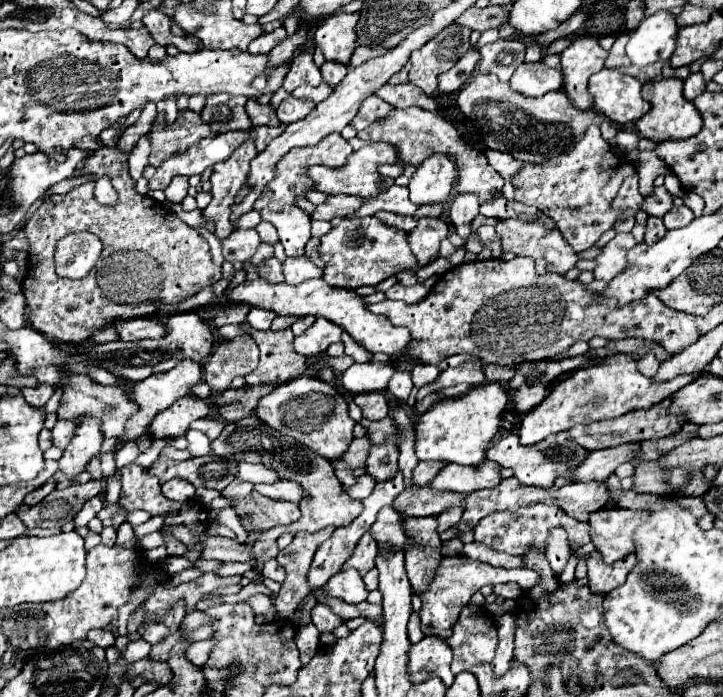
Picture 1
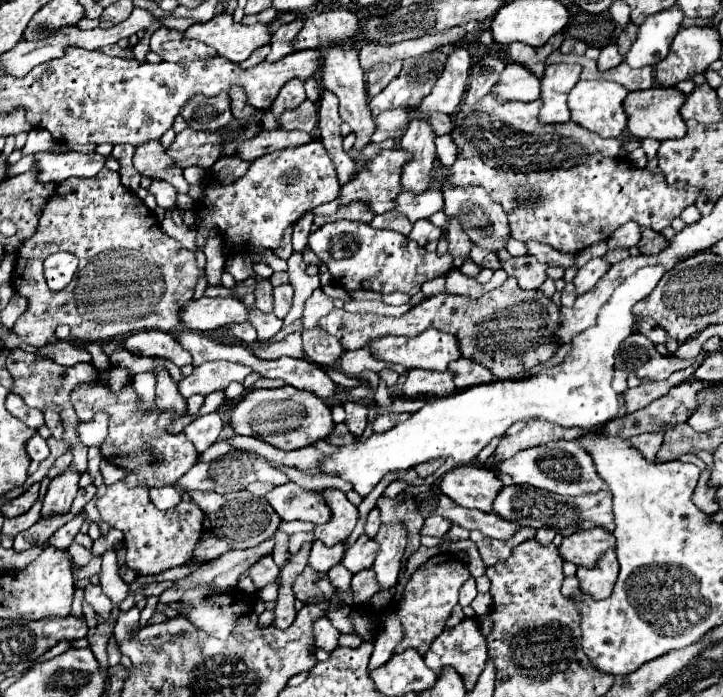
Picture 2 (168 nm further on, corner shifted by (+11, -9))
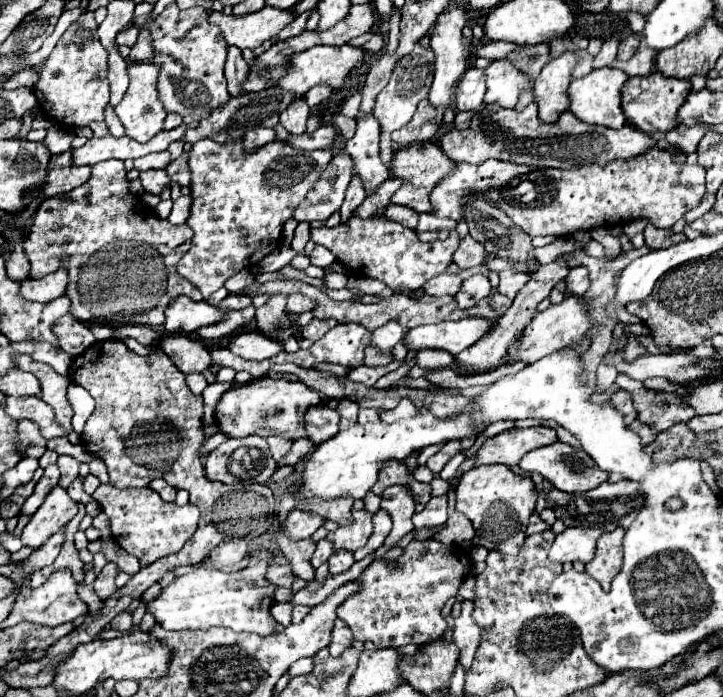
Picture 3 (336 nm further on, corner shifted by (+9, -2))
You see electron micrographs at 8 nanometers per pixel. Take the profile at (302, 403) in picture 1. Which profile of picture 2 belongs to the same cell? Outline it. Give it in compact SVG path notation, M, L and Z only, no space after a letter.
M288 385L280 389L248 391L246 397L234 407L230 415L230 425L238 435L256 437L282 451L294 451L314 445L316 441L326 439L334 431L330 405L310 391L294 389Z

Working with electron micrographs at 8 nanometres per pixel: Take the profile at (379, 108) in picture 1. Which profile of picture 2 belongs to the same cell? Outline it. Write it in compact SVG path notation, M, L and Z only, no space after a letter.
M388 109L388 111L382 111L374 117L374 133L372 133L372 141L374 143L380 143L384 139L390 139L394 137L400 129L406 129L406 123L408 123L408 117L402 109Z

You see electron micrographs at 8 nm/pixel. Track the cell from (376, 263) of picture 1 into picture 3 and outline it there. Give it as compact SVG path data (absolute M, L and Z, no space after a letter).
M354 216L350 220L350 226L338 224L336 228L312 228L310 238L316 244L328 248L346 268L350 268L350 272L382 280L388 288L406 286L410 290L416 290L432 276L442 274L448 268L448 264L452 264L452 254L460 244L456 230L452 230L444 242L436 240L432 244L424 244L416 238L414 230L404 228L402 224L390 222L386 218L385 221L378 216L366 220Z

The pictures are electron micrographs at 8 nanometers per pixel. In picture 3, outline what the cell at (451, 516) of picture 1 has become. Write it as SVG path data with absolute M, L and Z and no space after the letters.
M446 496L432 498L422 512L416 512L412 516L414 528L432 528L432 526L442 526L446 524Z

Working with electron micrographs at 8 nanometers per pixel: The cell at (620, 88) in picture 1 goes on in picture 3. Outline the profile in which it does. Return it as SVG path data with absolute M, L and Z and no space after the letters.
M600 68L600 70L592 70L588 76L584 78L576 78L572 80L570 88L568 88L568 96L570 96L570 112L576 114L576 118L580 118L582 122L588 124L602 124L602 126L610 126L610 128L622 128L626 124L624 112L622 112L622 100L620 100L620 88L622 84L628 80L628 76L622 70L616 68Z

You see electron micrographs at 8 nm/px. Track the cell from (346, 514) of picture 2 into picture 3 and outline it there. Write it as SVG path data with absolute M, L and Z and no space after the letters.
M354 510L354 524L340 526L328 538L334 542L334 550L350 550L356 552L366 546L372 534L372 514L366 510Z

